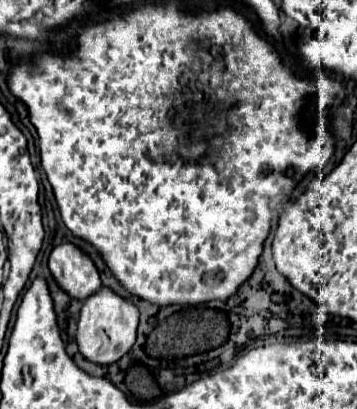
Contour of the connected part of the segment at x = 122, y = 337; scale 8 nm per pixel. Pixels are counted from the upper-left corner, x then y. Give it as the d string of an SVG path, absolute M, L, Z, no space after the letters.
M102 287L82 305L78 329L76 329L78 351L82 353L84 359L88 359L90 363L96 363L96 365L116 363L134 345L136 327L138 327L138 309L132 305L132 301L126 301L126 299L114 295L110 289Z

